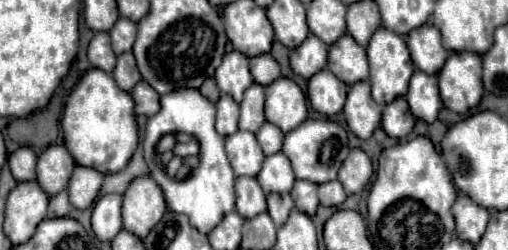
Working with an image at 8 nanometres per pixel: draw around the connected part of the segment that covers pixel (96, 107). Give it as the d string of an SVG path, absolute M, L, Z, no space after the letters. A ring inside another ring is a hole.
M89 69L71 91L61 119L65 147L69 147L75 163L101 171L105 175L123 171L139 143L133 109L133 97L127 91L121 91L109 73Z

